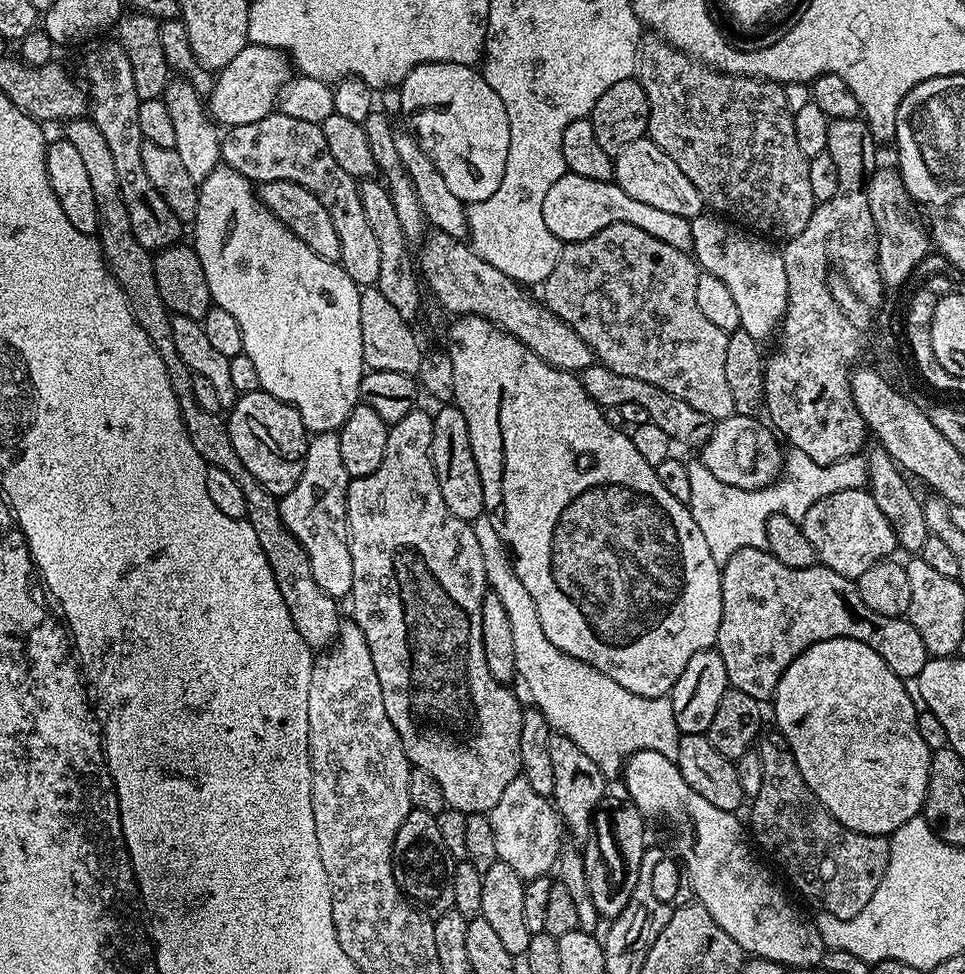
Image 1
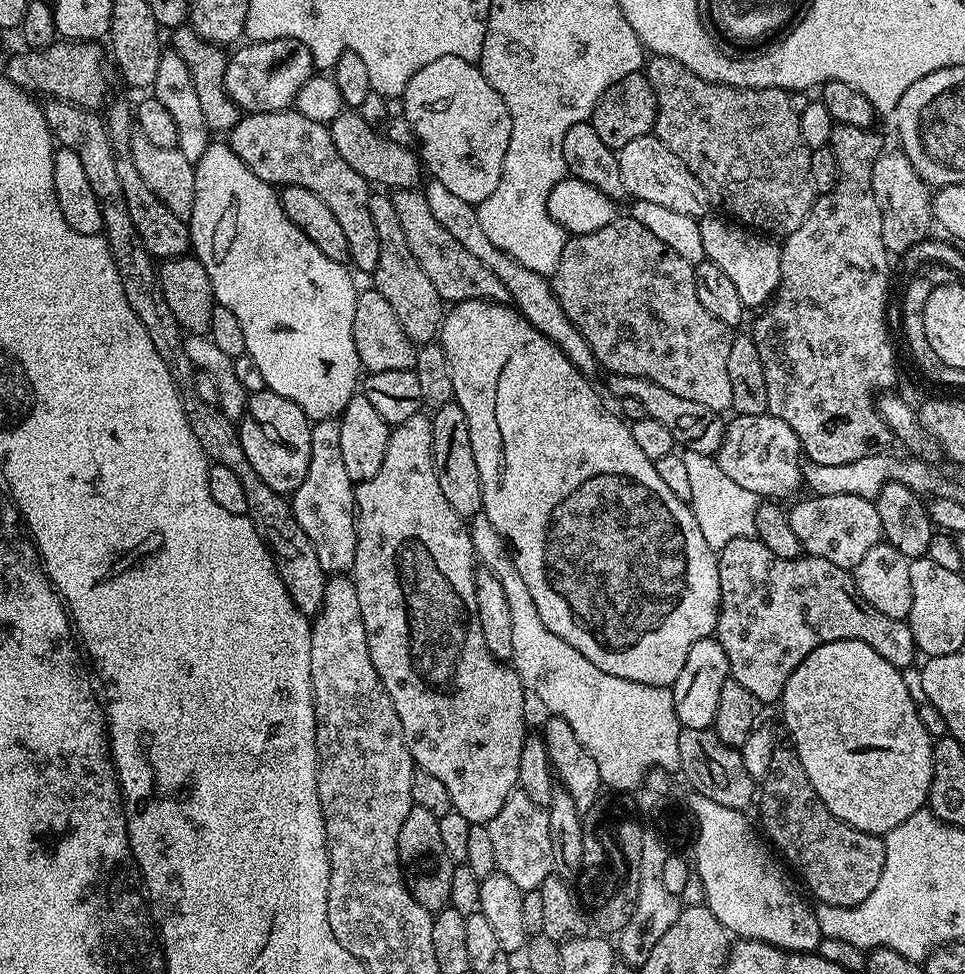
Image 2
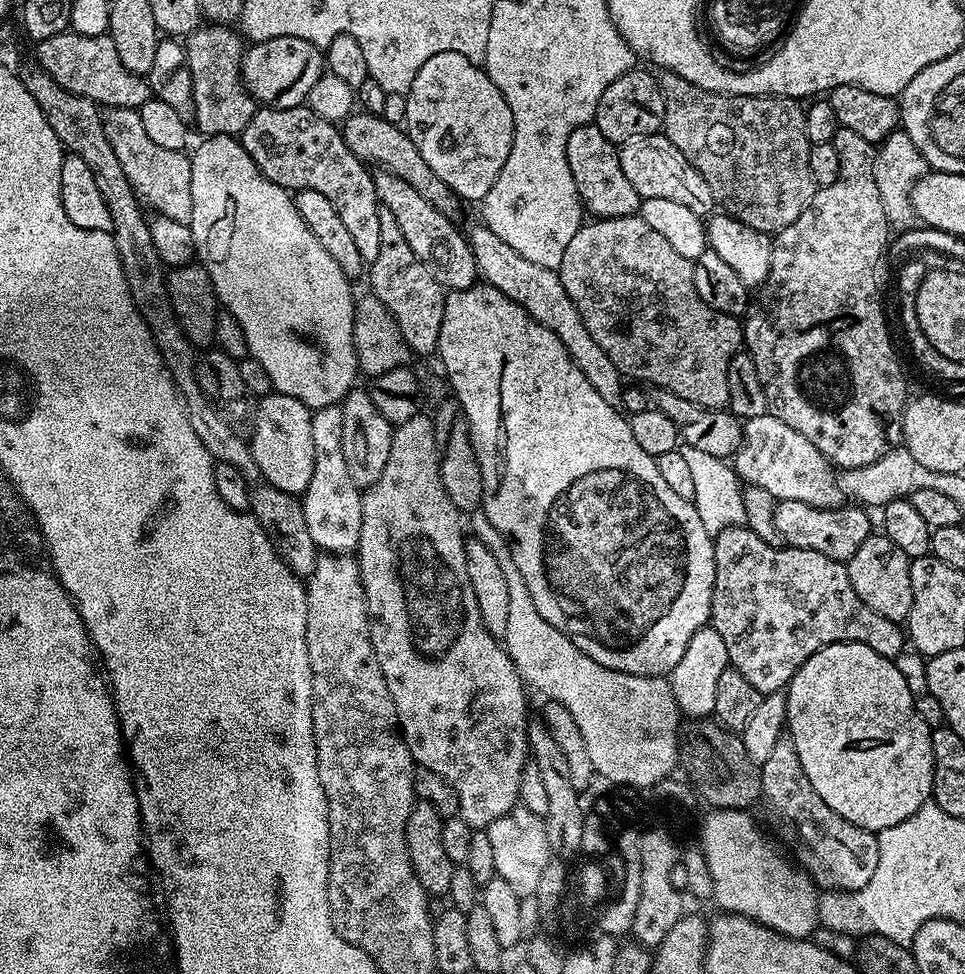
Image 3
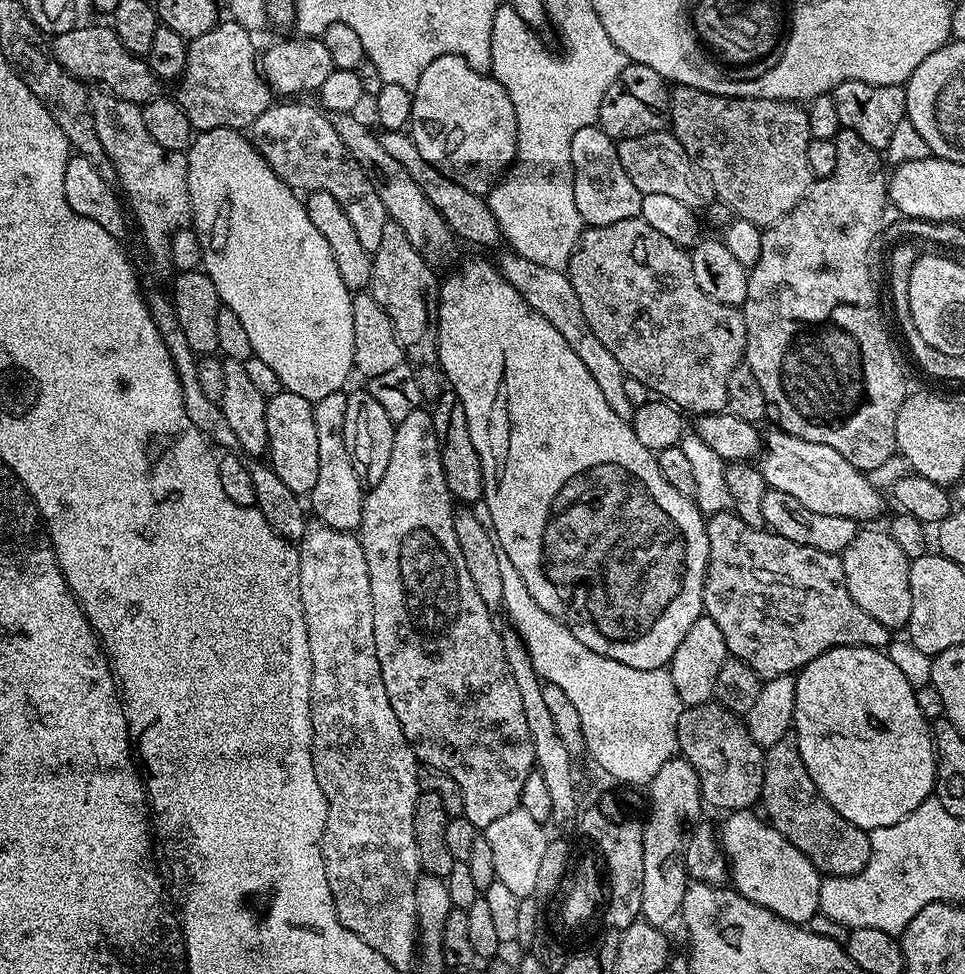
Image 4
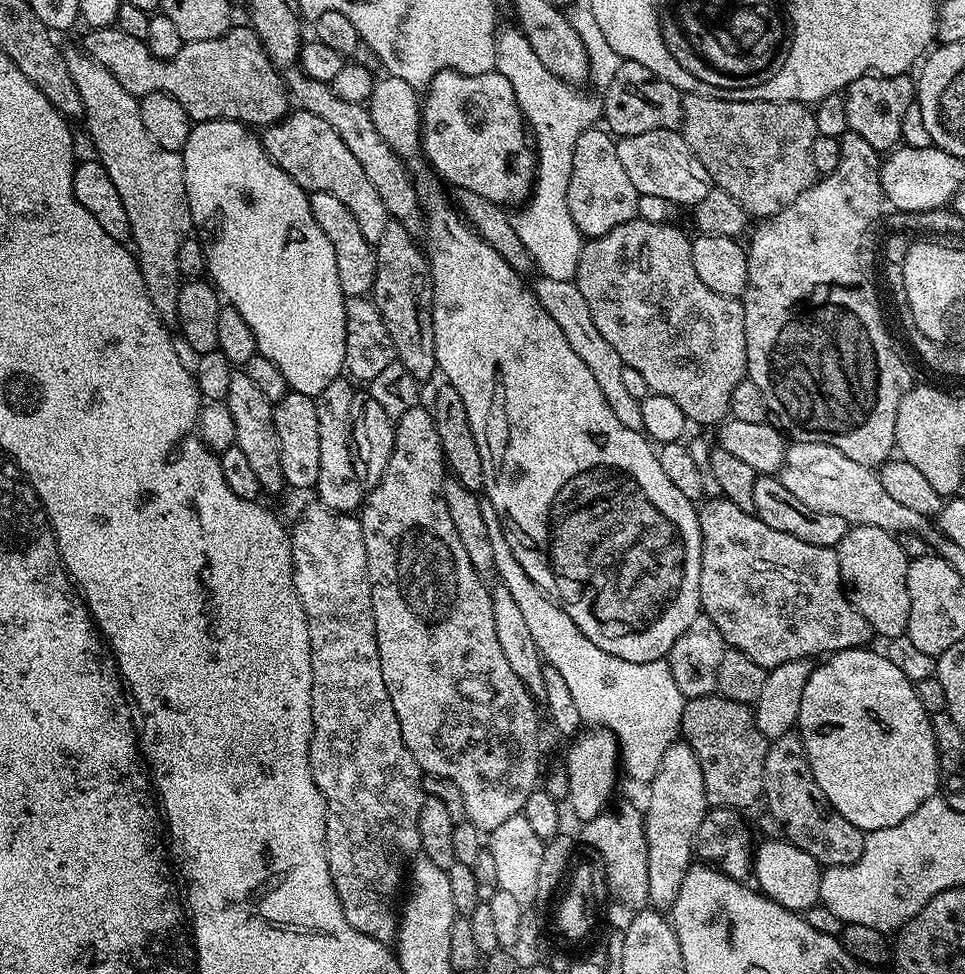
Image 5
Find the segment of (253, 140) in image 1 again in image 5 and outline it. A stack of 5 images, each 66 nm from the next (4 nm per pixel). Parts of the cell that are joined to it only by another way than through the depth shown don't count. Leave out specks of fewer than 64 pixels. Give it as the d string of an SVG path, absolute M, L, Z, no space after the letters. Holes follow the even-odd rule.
M303 110L289 111L284 119L279 120L276 124L267 125L263 129L262 139L266 154L275 164L282 166L282 170L286 170L286 174L290 174L290 178L294 178L294 182L298 182L298 186L302 186L304 191L309 194L313 192L334 194L334 198L341 200L346 206L346 210L350 210L350 214L354 214L354 219L358 222L358 227L362 229L366 242L376 245L380 241L390 219L386 206L382 203L378 190L374 190L370 178L366 178L362 165L354 159L354 154L350 154L346 142L342 142L342 138L338 138L336 131L326 122L322 122L322 118L318 118L318 114L310 114Z

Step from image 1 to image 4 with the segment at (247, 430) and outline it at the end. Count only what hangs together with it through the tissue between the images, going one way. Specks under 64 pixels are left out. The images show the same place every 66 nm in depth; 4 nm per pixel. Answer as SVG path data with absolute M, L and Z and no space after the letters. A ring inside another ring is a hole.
M285 392L267 397L266 434L268 435L267 463L290 486L297 496L307 497L318 482L318 438L314 427L313 401L302 398L302 394Z

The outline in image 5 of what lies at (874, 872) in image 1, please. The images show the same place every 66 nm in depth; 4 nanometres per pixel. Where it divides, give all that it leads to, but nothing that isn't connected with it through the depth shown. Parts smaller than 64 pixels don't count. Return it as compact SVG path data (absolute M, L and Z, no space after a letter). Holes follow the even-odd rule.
M795 731L782 734L768 745L762 800L768 803L769 814L780 823L783 839L798 846L798 850L806 850L820 865L846 866L862 854L865 833L854 826L854 822L846 822L846 818L834 810L826 794L822 794L822 786L814 782L806 746Z

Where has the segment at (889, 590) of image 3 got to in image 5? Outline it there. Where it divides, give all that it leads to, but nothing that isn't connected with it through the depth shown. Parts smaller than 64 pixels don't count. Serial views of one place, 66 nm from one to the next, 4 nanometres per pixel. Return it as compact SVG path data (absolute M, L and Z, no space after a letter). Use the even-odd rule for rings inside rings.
M853 524L842 542L835 547L840 567L840 582L848 601L870 622L877 637L896 640L905 635L910 618L910 590L906 586L908 555L902 550L899 539L893 533L878 526Z

